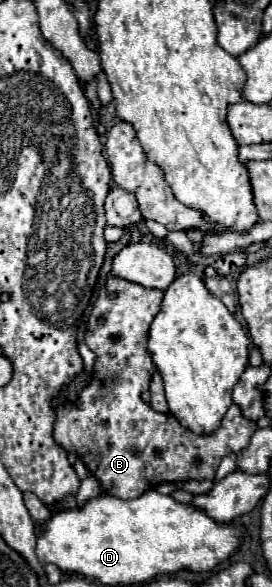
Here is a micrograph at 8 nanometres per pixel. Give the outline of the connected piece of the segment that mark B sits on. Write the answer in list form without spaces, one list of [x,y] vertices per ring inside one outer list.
[[[108,276],[106,284],[102,286],[92,314],[88,318],[84,330],[84,342],[96,354],[92,380],[86,384],[74,404],[56,408],[56,422],[54,422],[54,440],[58,446],[64,446],[66,452],[76,454],[88,472],[102,484],[104,494],[116,498],[138,498],[144,490],[154,488],[162,482],[188,482],[188,480],[212,480],[220,460],[230,452],[240,452],[248,446],[248,424],[250,436],[256,430],[256,422],[250,422],[242,416],[238,404],[232,404],[220,424],[220,428],[212,434],[194,434],[178,424],[172,414],[160,414],[150,408],[150,404],[142,402],[142,392],[148,390],[150,378],[156,372],[156,364],[148,352],[148,328],[154,316],[160,312],[164,292],[148,290],[136,282]]]

